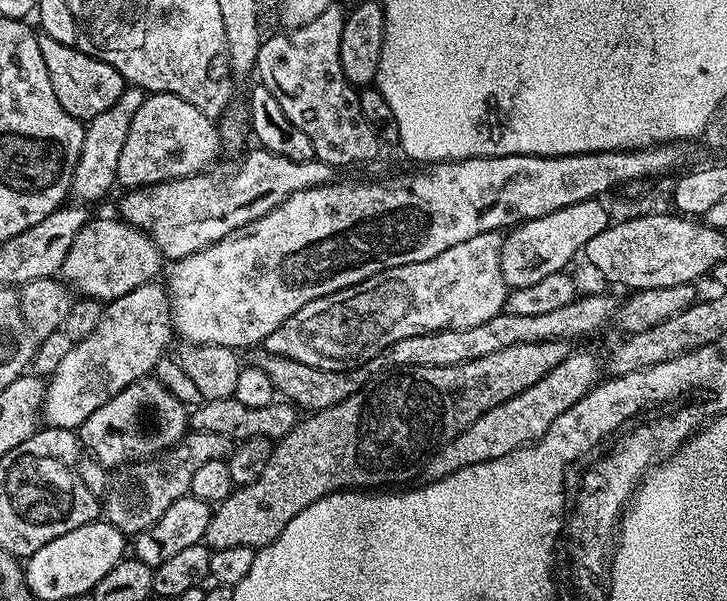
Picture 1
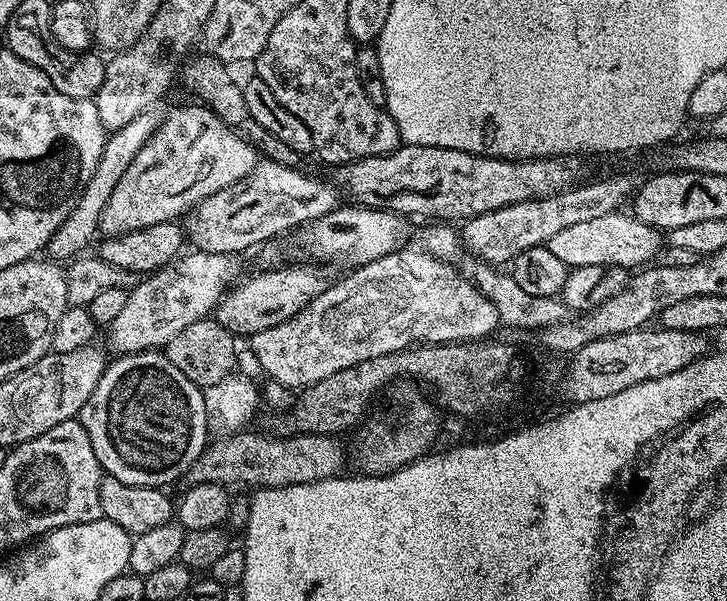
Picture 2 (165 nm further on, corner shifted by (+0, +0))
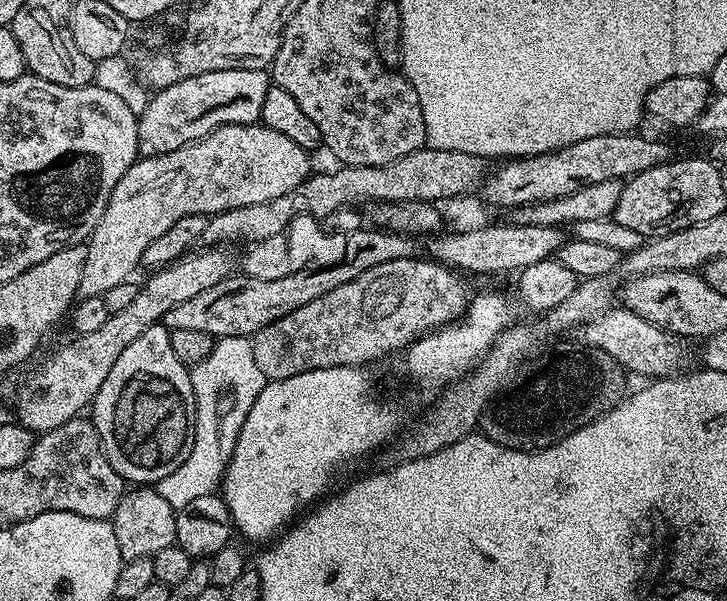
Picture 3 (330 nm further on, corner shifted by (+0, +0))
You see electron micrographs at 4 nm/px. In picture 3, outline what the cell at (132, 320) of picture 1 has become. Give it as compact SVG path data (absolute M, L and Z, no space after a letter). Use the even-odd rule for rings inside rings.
M296 216L282 234L274 234L271 238L262 238L251 245L252 248L244 257L239 257L238 264L243 275L250 279L277 281L278 278L289 277L295 271L308 269L313 263L332 263L341 260L345 252L346 235L341 232L327 232L325 225L313 216Z

